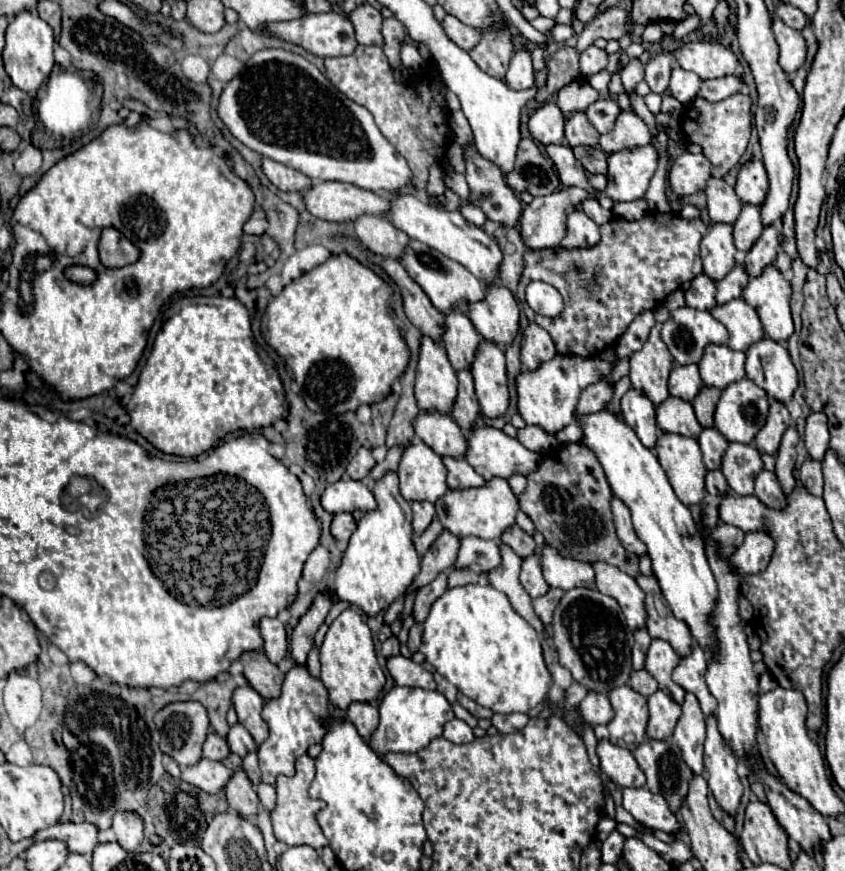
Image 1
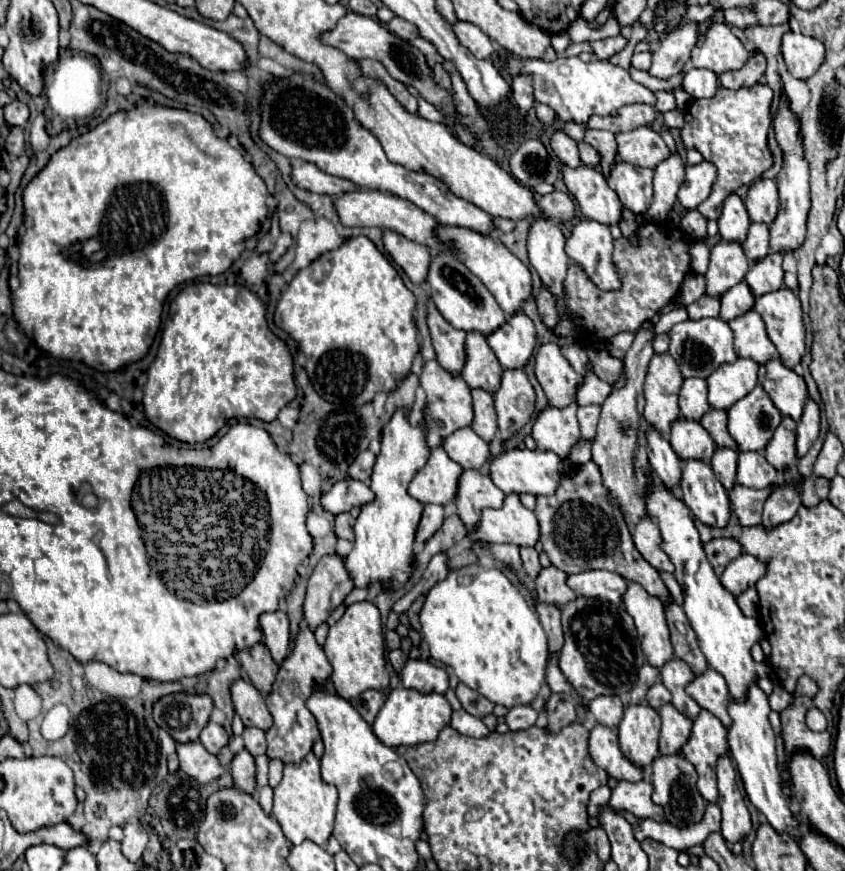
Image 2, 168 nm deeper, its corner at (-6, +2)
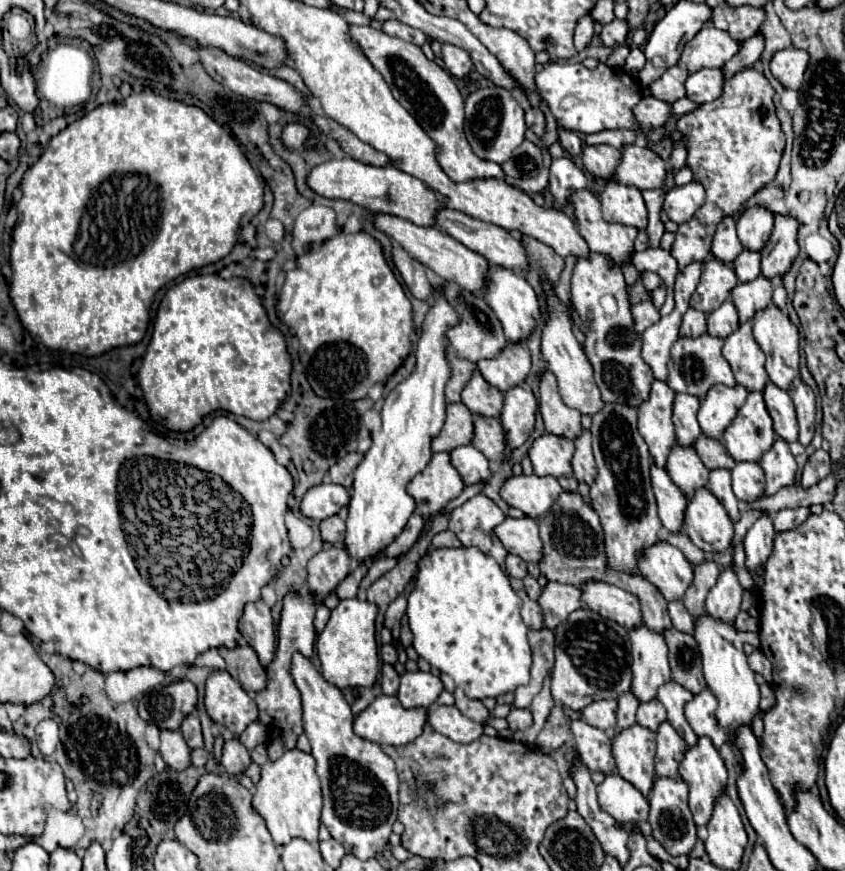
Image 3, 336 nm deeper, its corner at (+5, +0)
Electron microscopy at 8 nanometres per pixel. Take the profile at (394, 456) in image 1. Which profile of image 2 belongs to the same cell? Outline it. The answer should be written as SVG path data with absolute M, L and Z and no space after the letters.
M436 359L426 361L422 375L420 375L420 385L426 391L426 407L424 407L424 437L426 437L426 445L430 449L440 447L442 439L446 435L450 435L452 431L460 429L460 427L468 427L472 423L472 397L470 397L470 387L468 383L462 379L462 375L452 375L448 373L444 367L440 367L440 363Z

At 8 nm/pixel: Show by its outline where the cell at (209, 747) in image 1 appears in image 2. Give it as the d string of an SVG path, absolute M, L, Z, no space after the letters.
M208 723L200 733L200 743L206 747L208 753L216 755L222 747L228 745L228 733L226 733L226 729L222 725Z

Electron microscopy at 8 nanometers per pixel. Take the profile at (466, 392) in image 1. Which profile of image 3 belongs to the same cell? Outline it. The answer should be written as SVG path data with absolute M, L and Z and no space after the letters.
M475 415L475 439L473 445L489 459L505 463L509 459L509 449L505 443L505 433L499 419L487 419Z

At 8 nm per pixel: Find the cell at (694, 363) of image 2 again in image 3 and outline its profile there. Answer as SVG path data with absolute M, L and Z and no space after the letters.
M701 335L697 339L693 337L679 337L679 341L671 347L671 361L669 361L669 387L675 393L689 393L697 399L705 399L709 387L715 387L717 383L735 387L737 381L733 377L733 371L729 363L721 355L723 349L723 339L711 337L711 335Z

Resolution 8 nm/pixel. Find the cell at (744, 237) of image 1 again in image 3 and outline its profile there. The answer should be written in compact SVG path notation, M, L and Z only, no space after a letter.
M743 251L735 263L733 263L733 269L735 269L735 275L741 283L749 283L753 279L757 279L761 275L761 255L759 253L753 253L753 251Z

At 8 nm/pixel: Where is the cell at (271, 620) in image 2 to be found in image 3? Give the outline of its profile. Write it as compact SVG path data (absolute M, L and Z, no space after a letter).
M261 599L245 605L243 615L239 619L239 633L257 651L261 665L267 667L275 657L277 637L271 609Z

